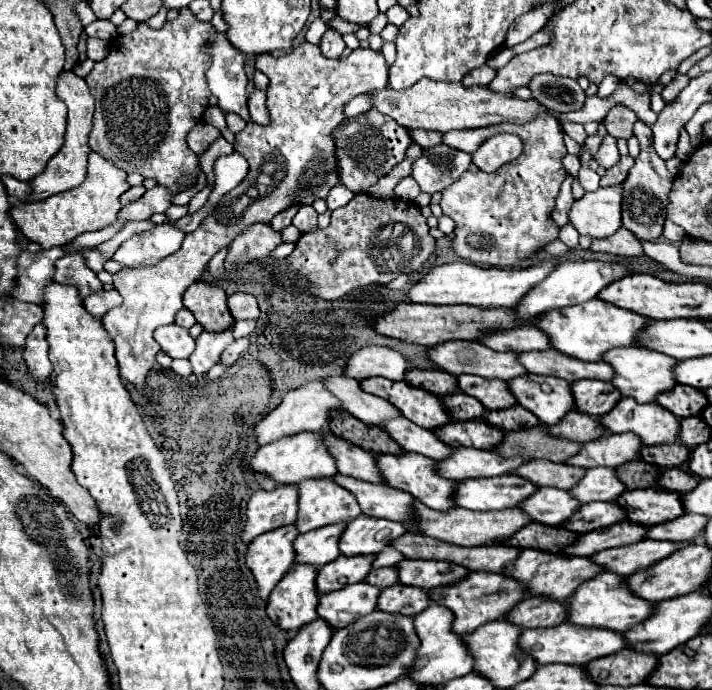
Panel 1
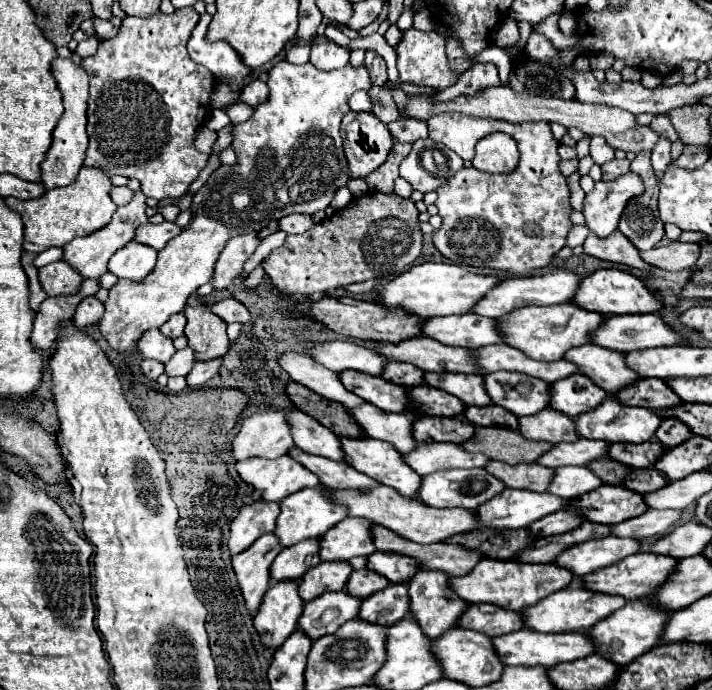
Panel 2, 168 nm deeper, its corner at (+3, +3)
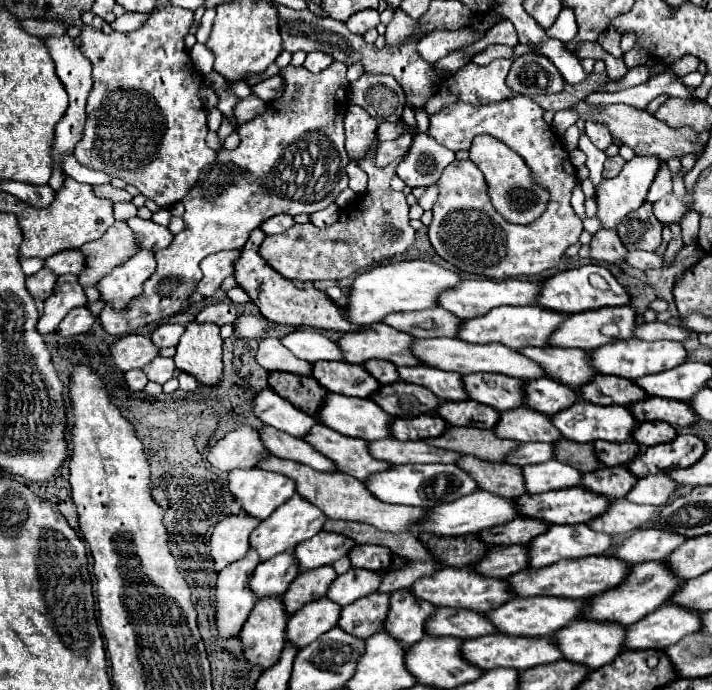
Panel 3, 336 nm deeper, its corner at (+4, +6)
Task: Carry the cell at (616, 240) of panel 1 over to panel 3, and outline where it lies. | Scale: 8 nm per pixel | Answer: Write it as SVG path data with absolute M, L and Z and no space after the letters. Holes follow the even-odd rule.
M601 228L597 234L593 234L589 246L591 246L591 258L597 262L621 264L627 258L627 248L623 246L617 230Z

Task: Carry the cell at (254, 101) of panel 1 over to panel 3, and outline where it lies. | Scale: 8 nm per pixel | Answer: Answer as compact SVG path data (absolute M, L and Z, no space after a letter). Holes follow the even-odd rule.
M271 76L271 78L255 84L255 86L251 88L251 92L253 92L257 98L261 98L263 102L269 104L269 102L273 102L275 98L279 98L279 94L283 92L283 78Z

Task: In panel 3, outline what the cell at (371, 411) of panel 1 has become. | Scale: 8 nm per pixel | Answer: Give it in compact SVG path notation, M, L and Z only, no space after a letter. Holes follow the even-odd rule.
M265 338L257 350L257 362L267 368L269 372L279 370L279 372L289 372L297 376L313 376L311 372L311 362L297 358L287 350L281 340L277 338Z

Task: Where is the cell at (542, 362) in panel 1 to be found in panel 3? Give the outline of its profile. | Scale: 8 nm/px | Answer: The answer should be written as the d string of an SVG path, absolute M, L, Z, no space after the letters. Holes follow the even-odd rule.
M427 338L427 340L419 340L415 342L415 352L425 360L431 362L433 368L443 368L443 370L451 370L451 372L459 372L459 374L473 374L473 372L499 372L499 374L507 374L507 376L515 376L515 378L525 378L525 380L535 380L541 378L545 374L545 370L529 360L527 356L523 356L521 352L515 352L511 348L507 348L505 344L499 342L491 342L491 344L471 344L459 338Z

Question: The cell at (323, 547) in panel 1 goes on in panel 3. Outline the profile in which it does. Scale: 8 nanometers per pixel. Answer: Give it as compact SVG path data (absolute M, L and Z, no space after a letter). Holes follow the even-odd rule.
M293 552L277 554L271 560L261 562L251 580L251 590L257 594L257 598L263 596L281 596L289 588L289 584L299 574L299 564L295 560Z

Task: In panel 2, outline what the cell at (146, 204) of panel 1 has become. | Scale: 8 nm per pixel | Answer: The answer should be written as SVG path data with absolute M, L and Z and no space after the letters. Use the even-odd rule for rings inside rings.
M142 191L134 193L134 197L128 205L124 207L118 207L112 221L100 229L98 233L92 233L88 237L76 237L70 241L70 245L64 245L64 255L62 259L72 267L76 269L84 279L98 279L106 273L106 265L108 265L108 259L124 245L128 245L128 241L132 241L134 237L134 231L144 225L148 221L146 217L146 195Z

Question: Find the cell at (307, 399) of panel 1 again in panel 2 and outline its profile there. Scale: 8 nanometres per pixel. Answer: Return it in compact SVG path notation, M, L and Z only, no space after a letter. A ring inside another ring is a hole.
M286 409L264 411L244 419L236 439L232 441L232 459L242 461L246 457L276 459L288 453L294 445L290 427L286 421Z

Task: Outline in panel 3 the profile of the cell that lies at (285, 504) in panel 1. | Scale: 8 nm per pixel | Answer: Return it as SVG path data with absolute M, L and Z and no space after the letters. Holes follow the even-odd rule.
M229 514L215 526L211 534L211 556L217 572L247 554L249 536L259 524L259 518L251 518L247 514Z

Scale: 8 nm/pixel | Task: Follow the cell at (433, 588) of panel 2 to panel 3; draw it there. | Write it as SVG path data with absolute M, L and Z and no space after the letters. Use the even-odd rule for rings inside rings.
M409 588L397 590L391 594L391 608L385 622L385 630L393 634L393 638L397 638L399 642L413 646L425 636L427 620L435 614L435 608L437 606L431 606L431 602L415 598Z

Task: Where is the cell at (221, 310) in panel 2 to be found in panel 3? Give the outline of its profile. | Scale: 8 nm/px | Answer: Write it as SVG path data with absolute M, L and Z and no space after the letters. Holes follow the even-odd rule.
M219 302L219 304L205 306L197 314L197 322L213 322L213 324L219 324L219 326L233 324L235 320L237 320L237 310L229 302Z

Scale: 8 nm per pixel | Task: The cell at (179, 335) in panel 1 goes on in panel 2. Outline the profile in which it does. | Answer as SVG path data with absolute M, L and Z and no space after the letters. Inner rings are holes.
M148 329L138 341L138 353L142 359L156 359L160 363L166 363L176 353L176 349L172 345L172 339L164 337L158 329Z

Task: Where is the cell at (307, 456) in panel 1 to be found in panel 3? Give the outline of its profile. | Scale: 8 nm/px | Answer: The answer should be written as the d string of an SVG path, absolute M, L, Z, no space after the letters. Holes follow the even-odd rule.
M253 466L231 470L229 490L247 514L265 520L277 506L287 502L297 492L297 484L285 474Z

